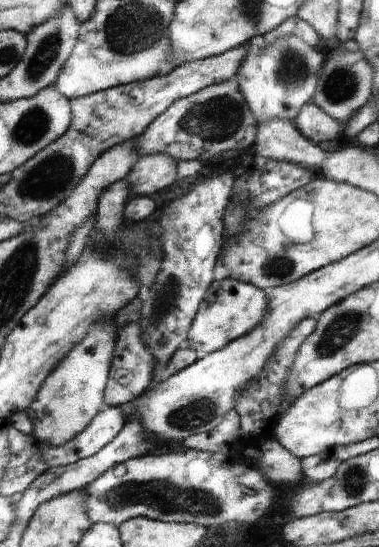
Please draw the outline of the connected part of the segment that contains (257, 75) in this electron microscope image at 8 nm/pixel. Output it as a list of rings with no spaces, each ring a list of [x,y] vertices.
[[[296,37],[280,39],[269,47],[263,47],[260,40],[251,42],[247,60],[240,67],[235,80],[239,83],[240,93],[247,100],[258,126],[276,119],[295,120],[303,106],[312,101],[320,78],[320,69],[326,59],[327,55]]]

